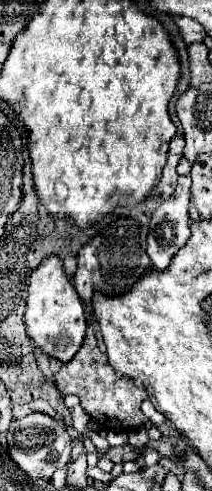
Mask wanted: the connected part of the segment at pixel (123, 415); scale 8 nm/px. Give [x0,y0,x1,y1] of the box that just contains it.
[55,325,149,431]

